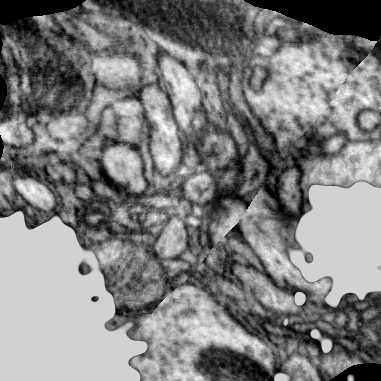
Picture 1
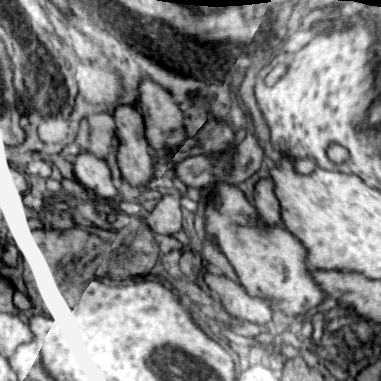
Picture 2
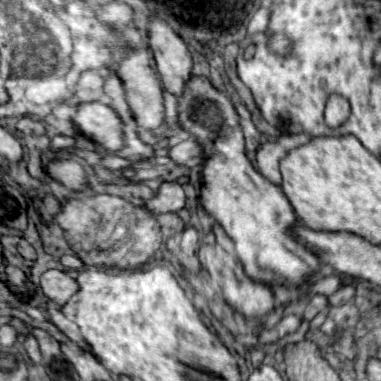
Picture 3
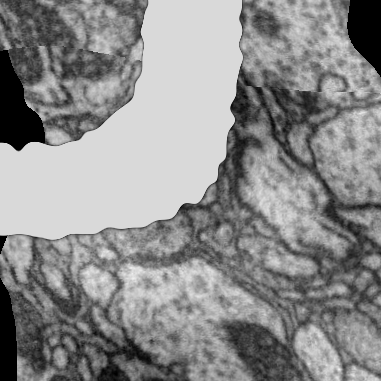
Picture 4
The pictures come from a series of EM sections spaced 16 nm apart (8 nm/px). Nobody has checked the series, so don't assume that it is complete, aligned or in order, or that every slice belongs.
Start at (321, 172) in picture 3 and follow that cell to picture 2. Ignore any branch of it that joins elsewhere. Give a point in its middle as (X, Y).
(351, 222)

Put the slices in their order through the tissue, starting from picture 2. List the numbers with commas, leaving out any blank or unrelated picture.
2, 1, 4, 3

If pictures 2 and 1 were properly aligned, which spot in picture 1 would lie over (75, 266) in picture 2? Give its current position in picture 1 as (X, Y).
(116, 274)

